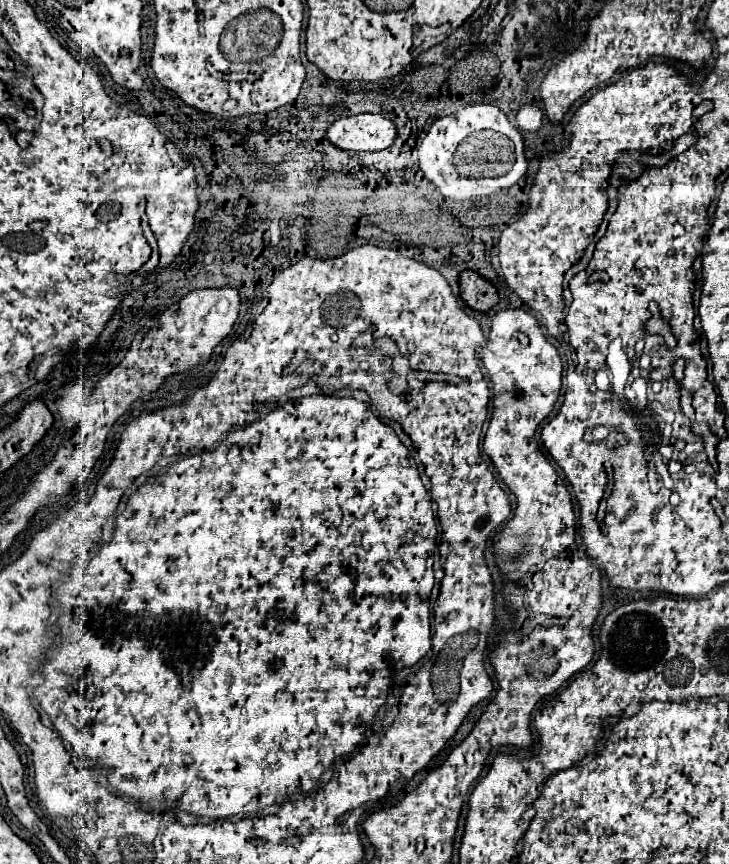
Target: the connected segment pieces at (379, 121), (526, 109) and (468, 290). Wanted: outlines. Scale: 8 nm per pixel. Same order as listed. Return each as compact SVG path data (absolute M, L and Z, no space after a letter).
M380 114L340 118L328 128L328 140L350 152L380 152L394 144L396 124Z
M522 106L520 112L516 114L516 126L520 128L520 132L536 132L542 124L542 112L534 106Z
M472 270L460 274L460 296L472 310L480 312L488 312L498 304L498 288Z

